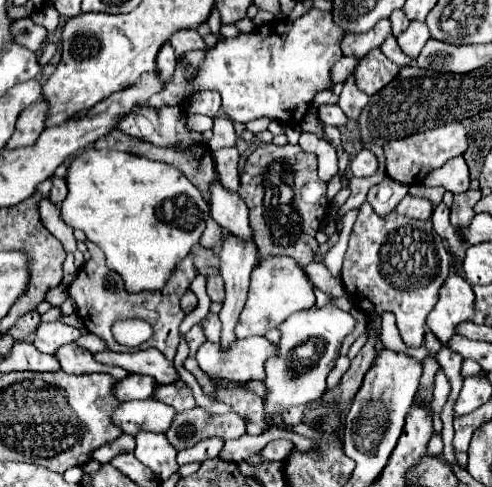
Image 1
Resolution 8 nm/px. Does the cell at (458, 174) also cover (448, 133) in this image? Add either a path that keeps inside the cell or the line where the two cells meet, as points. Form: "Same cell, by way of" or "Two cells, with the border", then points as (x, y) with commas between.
Two cells, with the border (423, 183), (424, 178), (432, 170), (443, 166), (447, 161), (450, 161), (450, 158), (463, 155)

